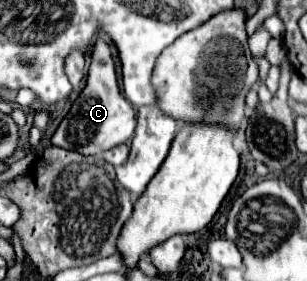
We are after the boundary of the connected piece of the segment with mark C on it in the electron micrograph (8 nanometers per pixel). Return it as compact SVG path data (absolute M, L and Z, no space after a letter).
M99 35L93 47L93 53L91 53L87 83L83 91L79 93L79 97L73 101L61 125L57 127L55 135L51 137L51 143L63 149L77 151L81 155L99 155L111 147L129 143L133 139L135 125L137 125L137 113L119 89L109 43L105 35Z

